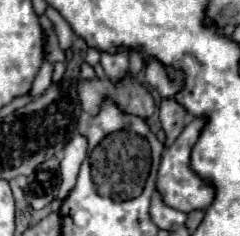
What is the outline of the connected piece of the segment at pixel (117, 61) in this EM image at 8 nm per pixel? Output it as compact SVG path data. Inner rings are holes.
M120 48L118 52L102 52L100 64L102 64L106 76L112 82L116 82L122 76L126 76L126 70L128 70L128 54L130 54L128 48Z

